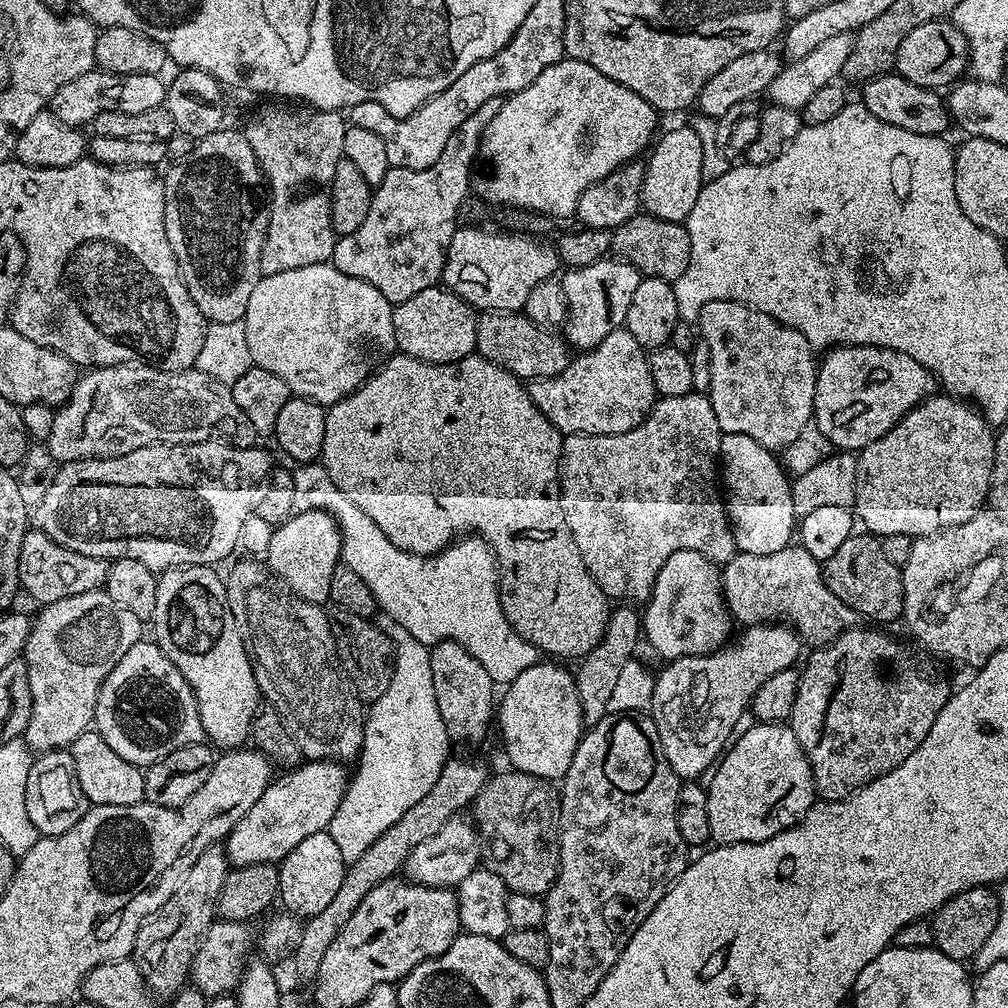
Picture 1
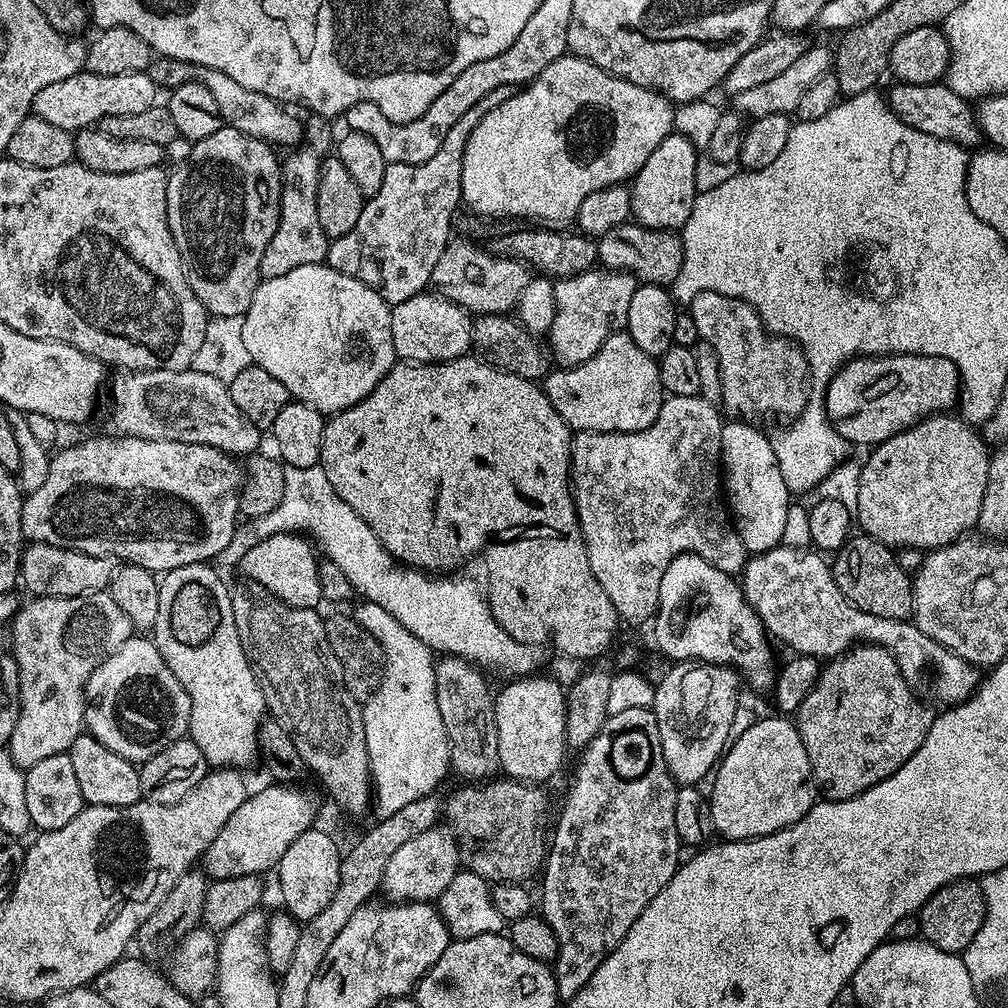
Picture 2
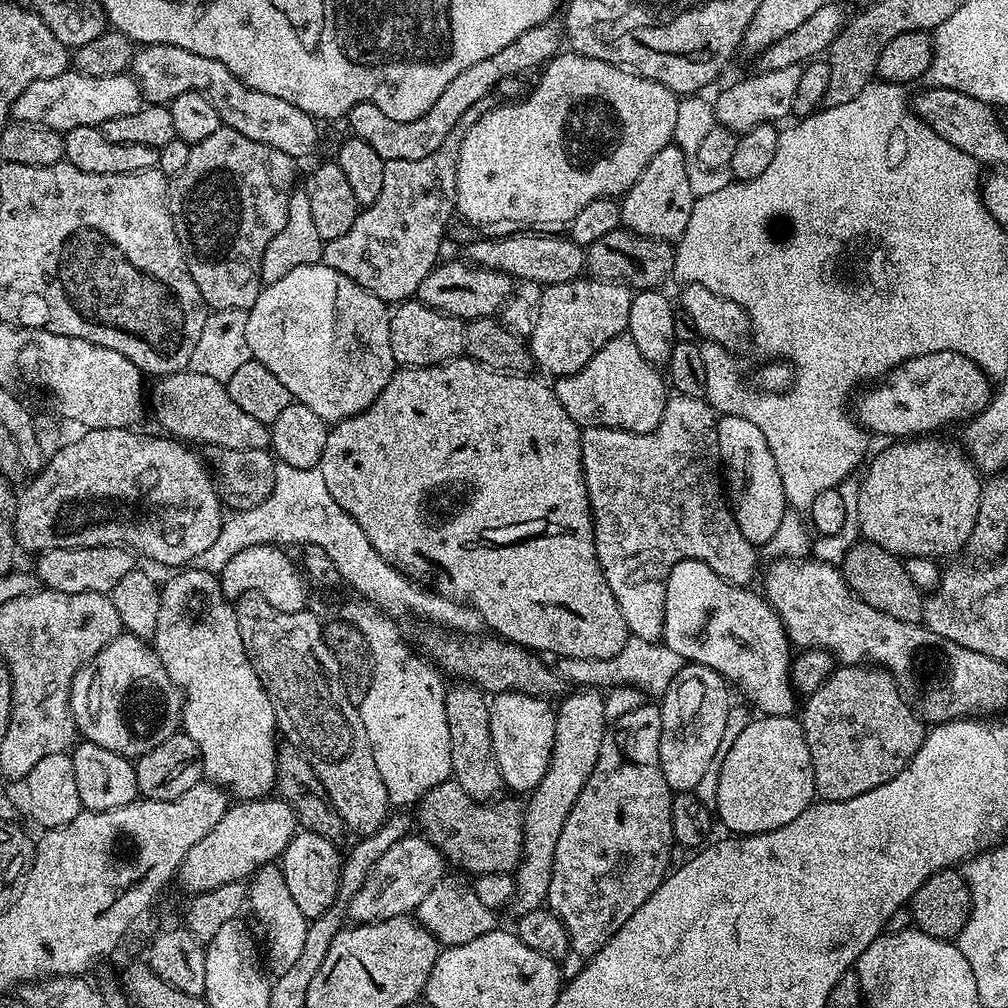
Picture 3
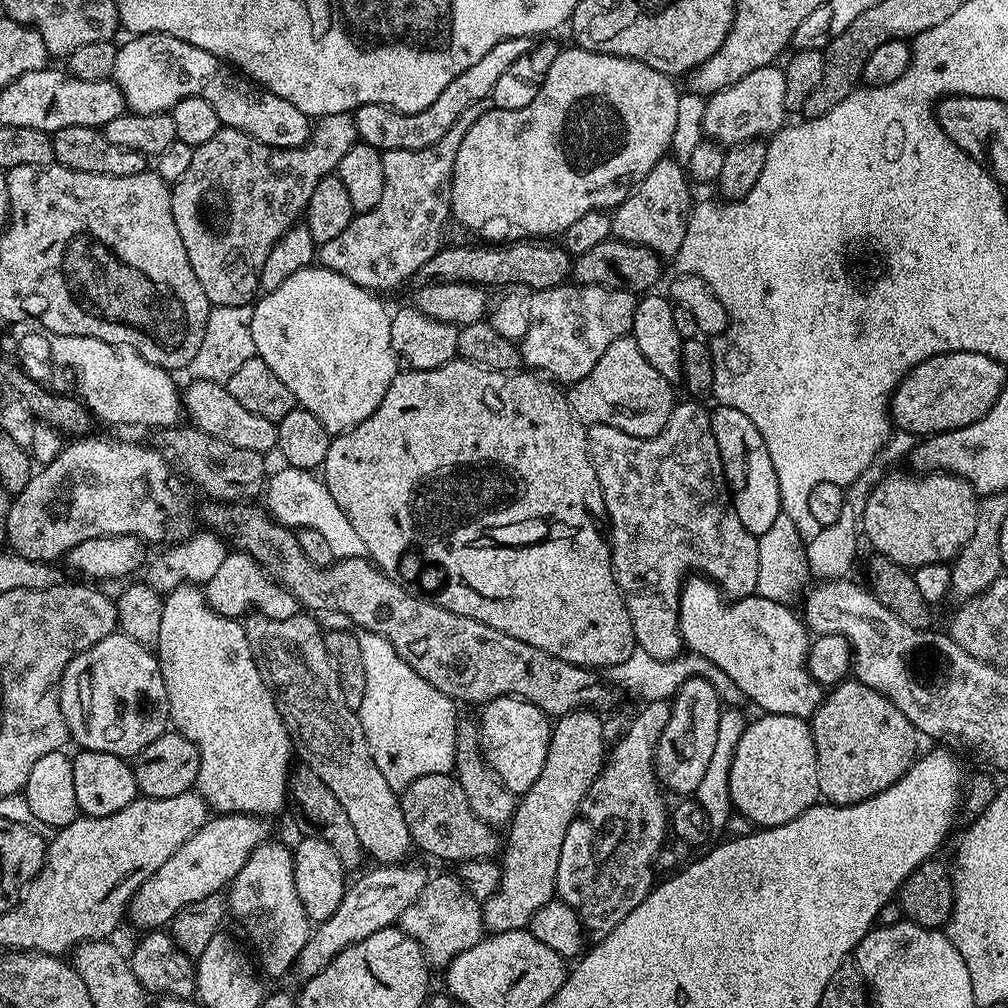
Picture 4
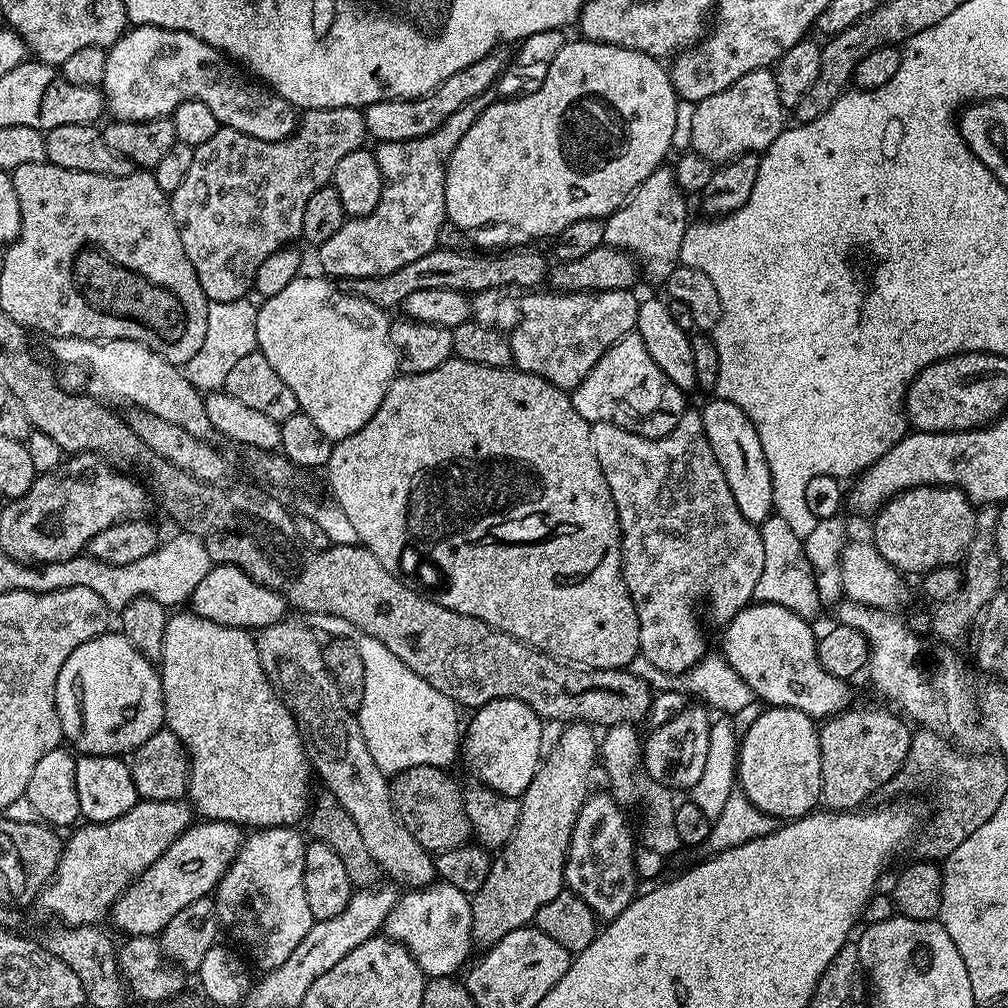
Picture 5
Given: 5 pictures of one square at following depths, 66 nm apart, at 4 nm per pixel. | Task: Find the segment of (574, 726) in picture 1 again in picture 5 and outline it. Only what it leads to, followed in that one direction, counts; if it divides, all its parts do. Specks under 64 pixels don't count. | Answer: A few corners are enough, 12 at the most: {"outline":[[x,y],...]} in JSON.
{"outline":[[510,698],[462,732],[462,764],[503,796],[540,768],[545,721]]}

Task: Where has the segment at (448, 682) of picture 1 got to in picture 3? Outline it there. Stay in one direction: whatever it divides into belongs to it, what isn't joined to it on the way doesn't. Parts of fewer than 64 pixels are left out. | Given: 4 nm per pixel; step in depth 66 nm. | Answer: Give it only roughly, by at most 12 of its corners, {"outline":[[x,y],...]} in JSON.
{"outline":[[471,682],[445,691],[450,766],[470,798],[506,785],[490,738],[489,697]]}

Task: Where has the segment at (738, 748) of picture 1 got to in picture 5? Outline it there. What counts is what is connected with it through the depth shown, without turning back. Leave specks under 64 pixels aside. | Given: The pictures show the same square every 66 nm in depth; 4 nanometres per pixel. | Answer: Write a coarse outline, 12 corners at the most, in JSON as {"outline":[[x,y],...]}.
{"outline":[[768,706],[743,729],[738,788],[787,822],[821,803],[820,730]]}

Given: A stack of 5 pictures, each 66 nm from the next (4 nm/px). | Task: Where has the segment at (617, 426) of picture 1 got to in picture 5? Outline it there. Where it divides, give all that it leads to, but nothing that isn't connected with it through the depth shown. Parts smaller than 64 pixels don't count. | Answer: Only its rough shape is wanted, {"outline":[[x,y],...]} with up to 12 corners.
{"outline":[[634,330],[570,395],[589,424],[670,434],[685,392]]}

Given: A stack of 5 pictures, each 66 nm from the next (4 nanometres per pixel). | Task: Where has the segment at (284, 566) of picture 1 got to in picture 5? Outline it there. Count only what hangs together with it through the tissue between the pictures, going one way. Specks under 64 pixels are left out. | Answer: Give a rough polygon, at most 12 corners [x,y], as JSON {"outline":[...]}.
{"outline":[[213,564],[191,611],[245,630],[285,619],[286,601],[238,566]]}

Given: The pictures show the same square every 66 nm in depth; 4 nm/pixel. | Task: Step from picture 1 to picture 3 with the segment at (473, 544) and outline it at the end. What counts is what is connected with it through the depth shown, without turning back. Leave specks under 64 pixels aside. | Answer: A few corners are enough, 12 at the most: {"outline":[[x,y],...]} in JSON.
{"outline":[[277,463],[270,498],[225,515],[198,566],[259,544],[322,546],[355,593],[456,634],[473,608],[417,586],[330,498]]}

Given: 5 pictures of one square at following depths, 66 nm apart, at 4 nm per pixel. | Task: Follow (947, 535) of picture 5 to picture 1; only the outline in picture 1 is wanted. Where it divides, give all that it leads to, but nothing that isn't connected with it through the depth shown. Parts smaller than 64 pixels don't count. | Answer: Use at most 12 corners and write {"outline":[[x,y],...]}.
{"outline":[[937,394],[859,449],[854,512],[877,538],[985,507],[996,438]]}

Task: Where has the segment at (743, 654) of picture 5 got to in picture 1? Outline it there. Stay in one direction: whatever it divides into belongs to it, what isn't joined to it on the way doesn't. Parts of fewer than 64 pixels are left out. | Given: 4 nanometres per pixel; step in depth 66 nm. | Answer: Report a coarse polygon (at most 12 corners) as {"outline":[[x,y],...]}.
{"outline":[[666,558],[642,612],[665,661],[729,643],[717,565]]}

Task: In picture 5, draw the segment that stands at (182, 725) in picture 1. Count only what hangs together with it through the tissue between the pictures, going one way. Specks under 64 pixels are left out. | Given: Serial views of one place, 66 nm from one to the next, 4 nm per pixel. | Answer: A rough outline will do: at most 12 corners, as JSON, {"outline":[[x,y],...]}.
{"outline":[[116,630],[58,670],[64,740],[123,757],[165,727],[157,665]]}

